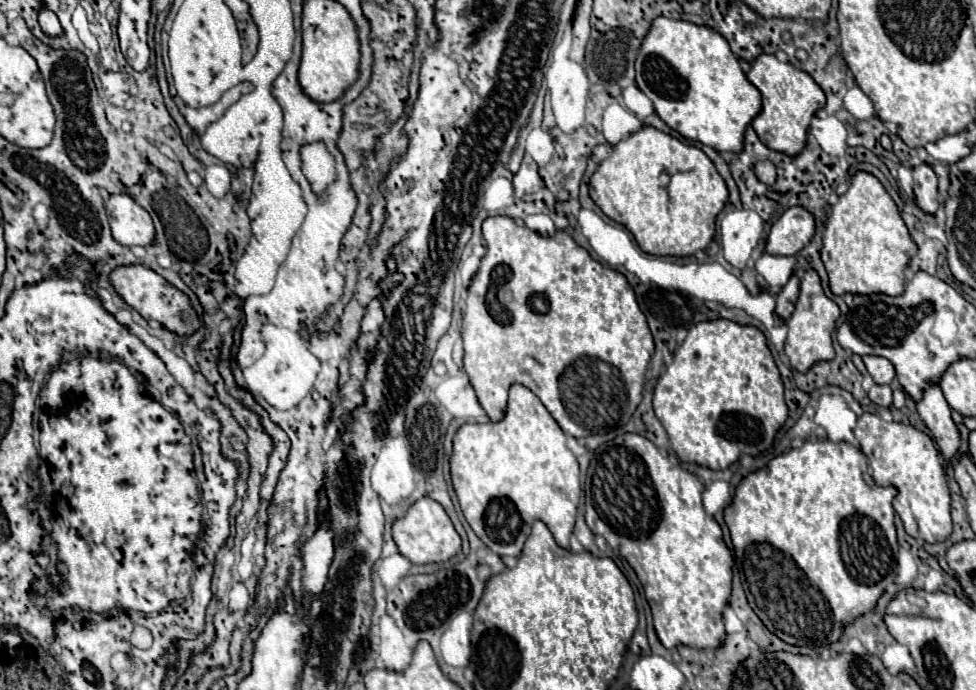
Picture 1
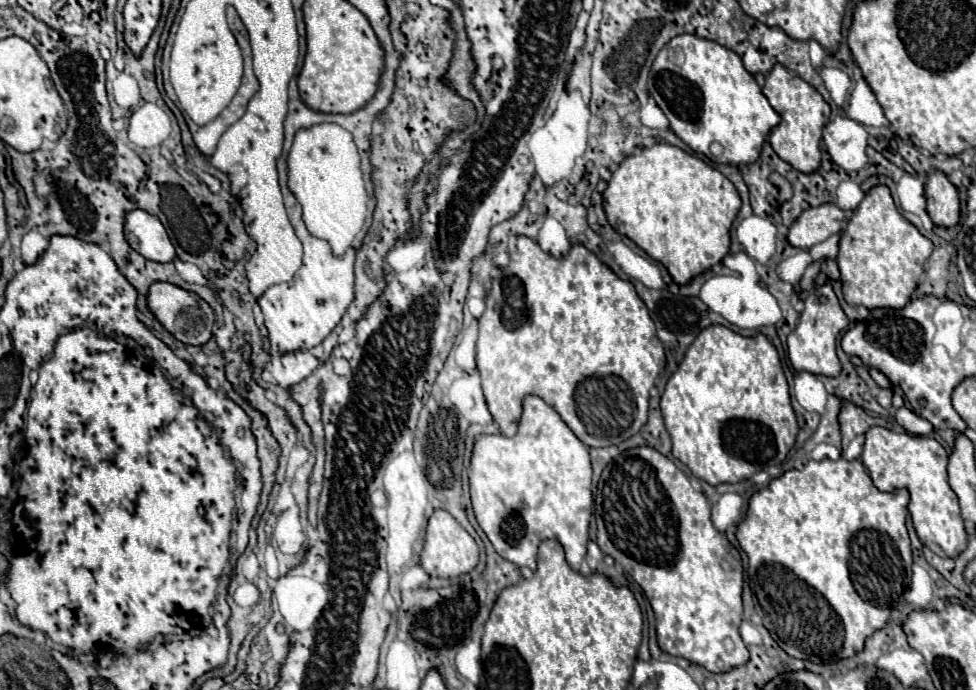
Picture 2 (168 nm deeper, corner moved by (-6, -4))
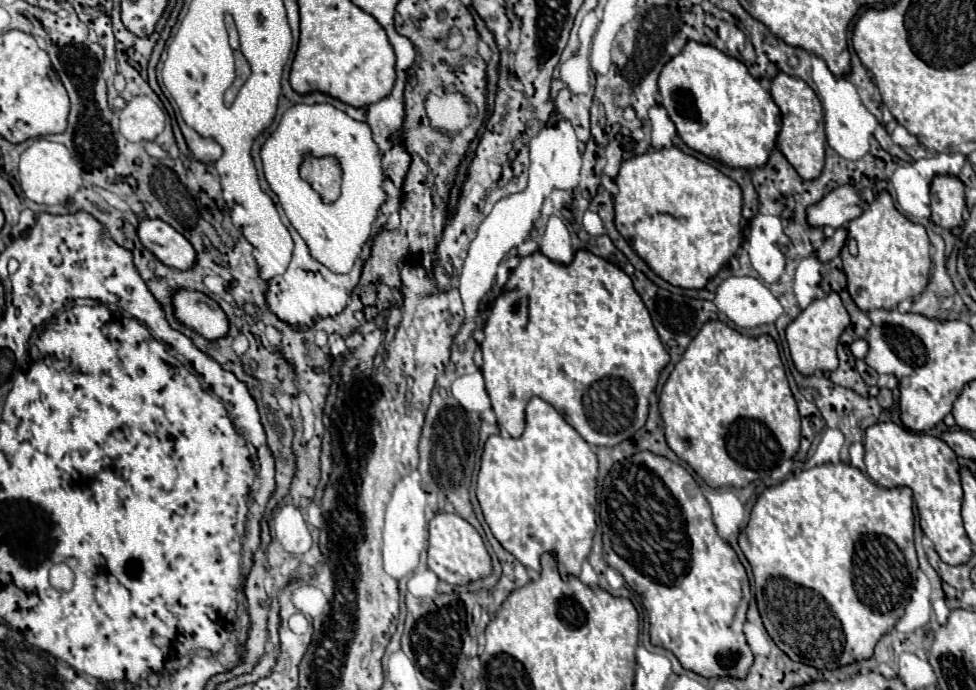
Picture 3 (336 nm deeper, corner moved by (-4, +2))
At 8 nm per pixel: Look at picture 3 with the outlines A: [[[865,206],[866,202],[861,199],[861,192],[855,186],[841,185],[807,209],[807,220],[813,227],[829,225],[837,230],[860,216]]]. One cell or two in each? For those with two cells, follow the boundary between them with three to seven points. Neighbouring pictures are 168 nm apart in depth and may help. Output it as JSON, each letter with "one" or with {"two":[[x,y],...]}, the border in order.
{"A":"one"}

